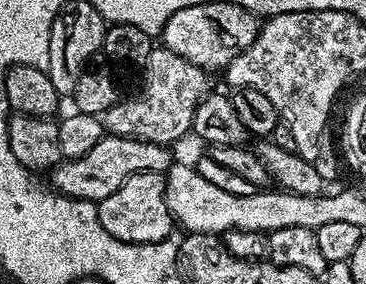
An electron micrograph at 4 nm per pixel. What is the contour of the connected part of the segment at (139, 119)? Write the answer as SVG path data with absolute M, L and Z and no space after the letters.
M163 46L152 47L142 66L142 72L144 72L144 85L141 86L140 93L130 97L129 100L120 98L116 104L104 112L102 123L105 129L114 136L135 136L136 139L145 140L151 144L172 146L175 140L182 139L186 134L189 135L195 110L210 92L210 88L208 88L209 73Z

